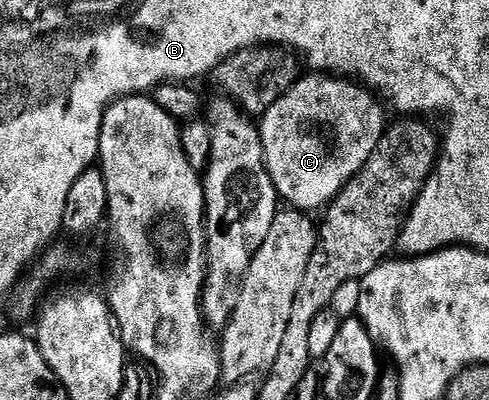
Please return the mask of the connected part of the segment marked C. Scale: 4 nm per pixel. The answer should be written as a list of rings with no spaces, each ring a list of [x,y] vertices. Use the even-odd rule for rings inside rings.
[[[327,75],[300,76],[295,86],[277,99],[258,122],[263,144],[263,164],[275,184],[275,192],[290,208],[300,211],[322,210],[331,204],[356,175],[365,167],[369,155],[385,132],[382,104],[367,105],[372,94],[351,79],[332,79]]]

